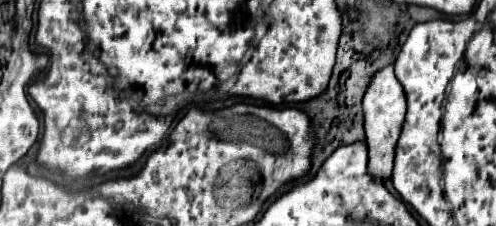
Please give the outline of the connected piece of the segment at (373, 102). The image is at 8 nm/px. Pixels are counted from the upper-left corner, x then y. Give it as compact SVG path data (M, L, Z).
M393 64L381 68L373 74L369 88L363 96L363 114L365 114L365 136L369 146L369 176L373 180L389 180L393 174L393 162L395 162L395 148L397 140L401 136L403 120L407 112L407 98L403 92L403 86L399 84Z

